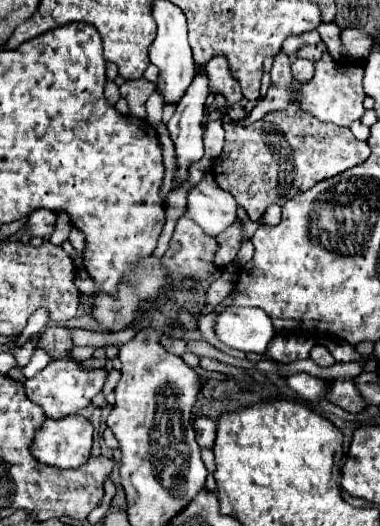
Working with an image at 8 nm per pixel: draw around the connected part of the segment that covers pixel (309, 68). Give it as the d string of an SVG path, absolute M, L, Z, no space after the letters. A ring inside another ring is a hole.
M296 58L290 64L290 70L294 74L294 78L298 82L308 82L314 76L314 62L312 60L304 60L304 58Z

